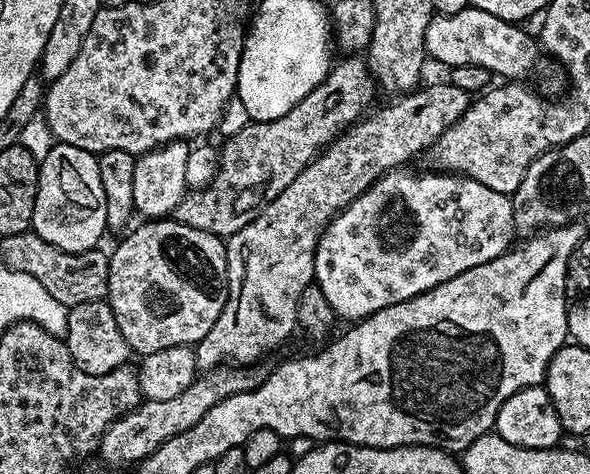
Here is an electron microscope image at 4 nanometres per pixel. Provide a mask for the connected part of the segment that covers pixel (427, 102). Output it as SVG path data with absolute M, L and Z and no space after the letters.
M443 80L436 86L424 85L422 88L416 88L410 92L404 93L396 102L391 102L388 106L383 106L376 112L375 118L370 116L364 117L362 120L355 123L354 126L343 131L330 147L324 149L319 157L312 160L302 172L297 176L297 180L293 180L293 184L289 184L289 188L285 188L285 192L281 192L281 196L277 196L273 201L266 203L263 209L255 215L255 219L249 224L245 224L245 228L241 228L241 232L231 235L226 239L227 244L227 299L225 300L225 308L221 308L221 316L217 316L217 324L213 324L213 328L209 328L209 332L205 332L205 336L194 347L195 364L200 371L206 372L213 370L217 366L222 366L224 363L234 364L237 366L247 366L248 364L258 363L258 358L266 356L270 350L275 350L291 333L296 333L297 330L297 300L301 300L301 292L305 292L307 286L312 285L315 276L315 249L319 243L319 238L327 229L327 225L331 223L331 219L336 218L345 207L353 200L357 200L357 196L361 196L361 192L368 190L374 182L377 181L382 174L387 174L389 171L396 168L403 168L408 165L410 158L415 158L419 153L428 151L432 144L440 138L442 134L448 130L458 118L467 111L471 105L472 95L466 94L461 88L452 86L450 81Z

